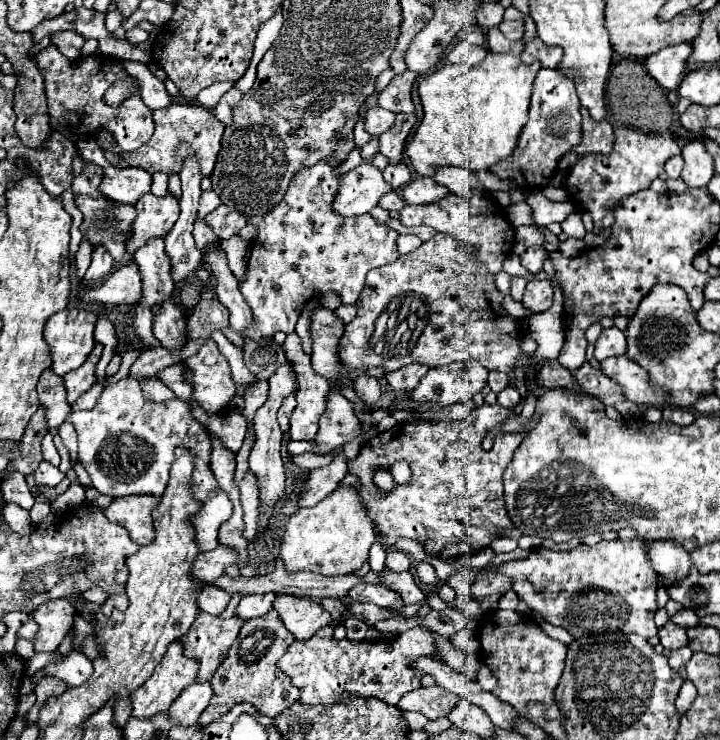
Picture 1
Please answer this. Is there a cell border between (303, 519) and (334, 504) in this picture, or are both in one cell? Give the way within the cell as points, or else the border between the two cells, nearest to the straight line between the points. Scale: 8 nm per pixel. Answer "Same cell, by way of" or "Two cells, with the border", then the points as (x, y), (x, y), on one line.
Same cell, by way of (307, 524), (325, 512)

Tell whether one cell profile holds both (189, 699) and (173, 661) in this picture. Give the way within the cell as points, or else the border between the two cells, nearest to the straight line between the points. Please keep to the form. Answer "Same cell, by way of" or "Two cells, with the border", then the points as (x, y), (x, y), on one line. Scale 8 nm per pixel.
Two cells, with the border (168, 711), (172, 702), (188, 686), (195, 683)

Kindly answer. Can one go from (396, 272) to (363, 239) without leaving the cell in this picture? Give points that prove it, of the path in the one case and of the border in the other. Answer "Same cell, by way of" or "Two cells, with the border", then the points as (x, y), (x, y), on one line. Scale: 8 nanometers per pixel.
Two cells, with the border (355, 305), (364, 289), (366, 276), (370, 273), (370, 270), (391, 264), (398, 260), (401, 255)

